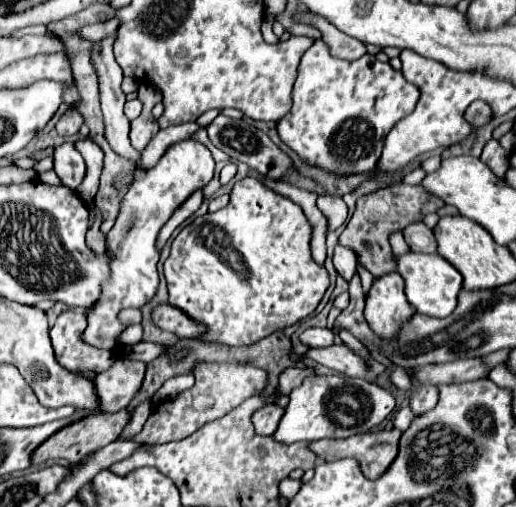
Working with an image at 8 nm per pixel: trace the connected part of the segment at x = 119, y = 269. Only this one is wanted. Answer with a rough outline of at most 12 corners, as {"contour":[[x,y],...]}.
{"contour":[[174,143],[106,235],[110,283],[84,341],[118,351],[116,313],[158,287],[156,235],[214,177],[206,145]]}

